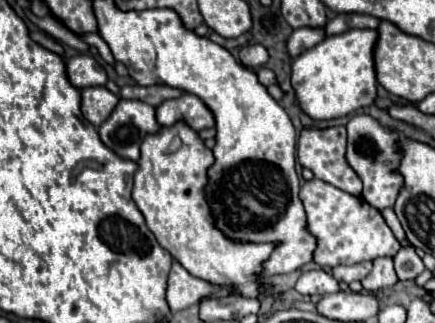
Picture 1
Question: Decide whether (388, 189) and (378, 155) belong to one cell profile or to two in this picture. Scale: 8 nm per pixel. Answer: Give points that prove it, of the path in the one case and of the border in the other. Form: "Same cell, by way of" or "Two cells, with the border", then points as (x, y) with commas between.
Same cell, by way of (382, 193)

